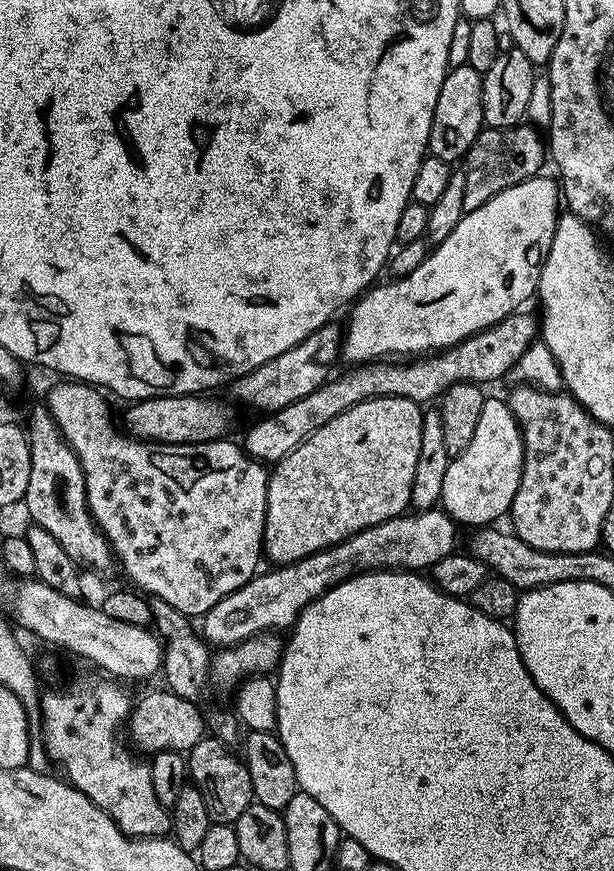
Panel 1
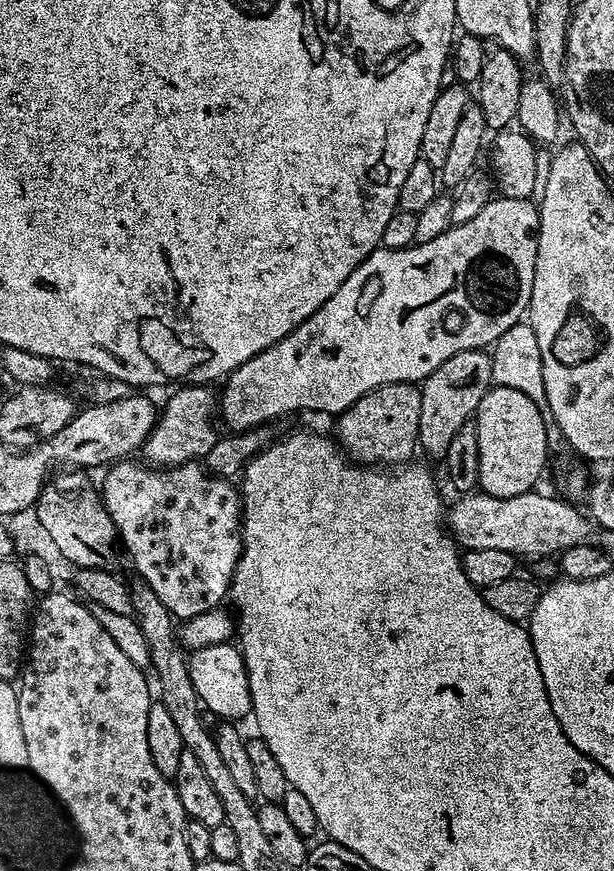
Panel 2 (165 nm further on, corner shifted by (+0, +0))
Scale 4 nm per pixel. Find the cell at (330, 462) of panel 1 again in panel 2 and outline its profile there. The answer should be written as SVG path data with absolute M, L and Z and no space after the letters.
M387 384L370 390L354 406L339 413L336 424L335 439L341 449L353 461L365 466L400 466L413 459L412 451L418 448L418 414L422 414L422 398L416 384Z

